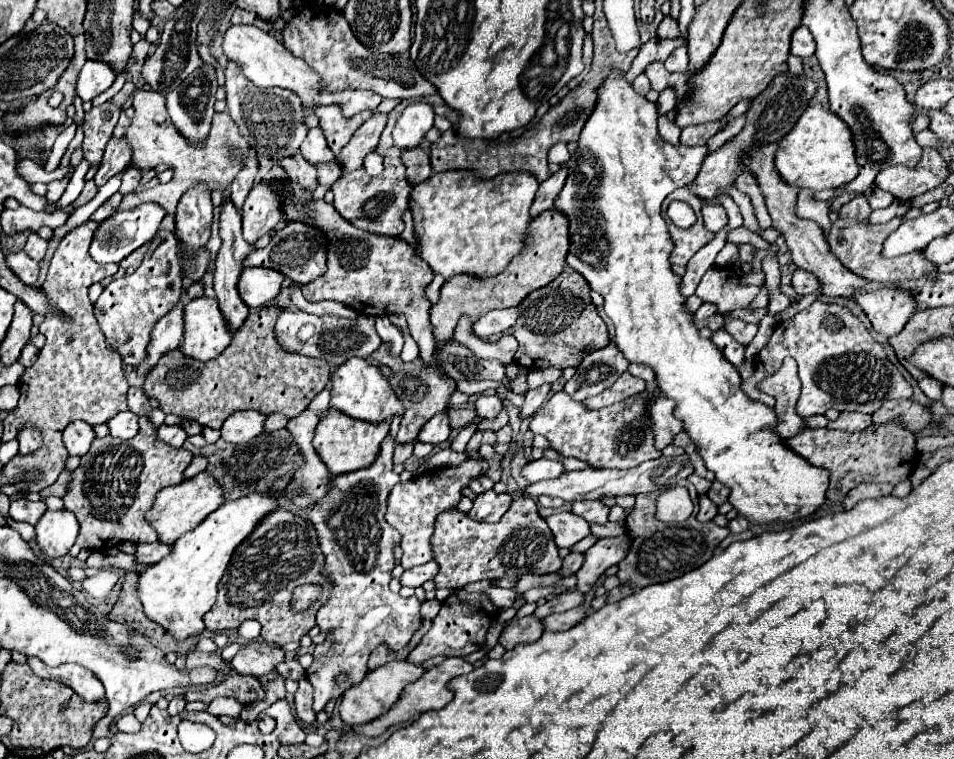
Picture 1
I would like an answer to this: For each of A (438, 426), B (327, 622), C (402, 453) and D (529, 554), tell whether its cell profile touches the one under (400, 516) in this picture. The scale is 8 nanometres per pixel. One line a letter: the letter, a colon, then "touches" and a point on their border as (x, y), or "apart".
A: apart
B: touches (386, 511)
C: apart
D: touches (434, 530)

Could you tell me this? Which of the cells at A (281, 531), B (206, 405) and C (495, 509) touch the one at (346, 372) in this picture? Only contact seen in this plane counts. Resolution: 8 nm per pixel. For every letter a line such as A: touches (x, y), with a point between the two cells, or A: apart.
A: apart
B: touches (329, 377)
C: apart

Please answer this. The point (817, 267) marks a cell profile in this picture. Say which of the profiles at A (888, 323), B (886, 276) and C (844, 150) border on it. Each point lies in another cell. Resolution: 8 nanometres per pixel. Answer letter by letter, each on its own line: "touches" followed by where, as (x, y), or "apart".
A: touches (868, 290)
B: touches (847, 268)
C: touches (778, 172)

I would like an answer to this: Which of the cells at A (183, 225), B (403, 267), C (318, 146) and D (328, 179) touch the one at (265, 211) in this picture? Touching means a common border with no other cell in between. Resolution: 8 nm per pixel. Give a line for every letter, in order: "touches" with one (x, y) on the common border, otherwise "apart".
A: apart
B: touches (279, 192)
C: apart
D: apart

